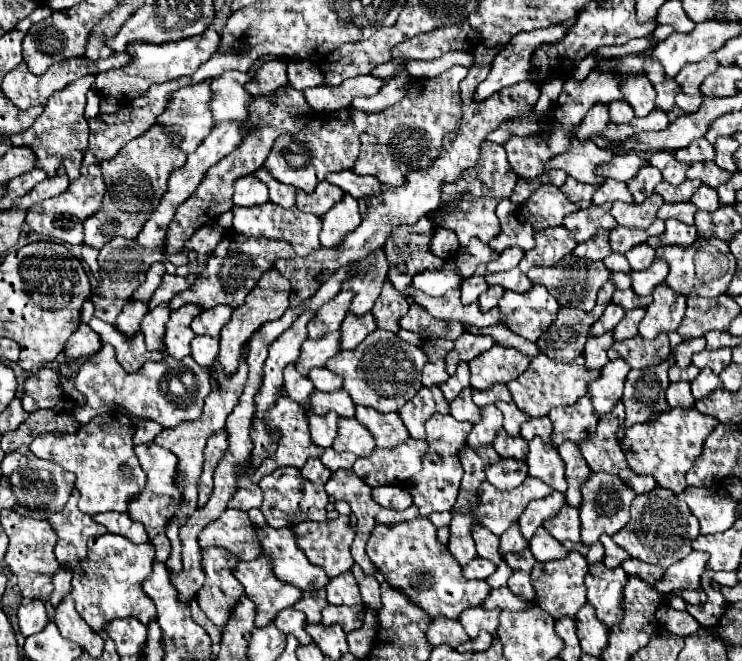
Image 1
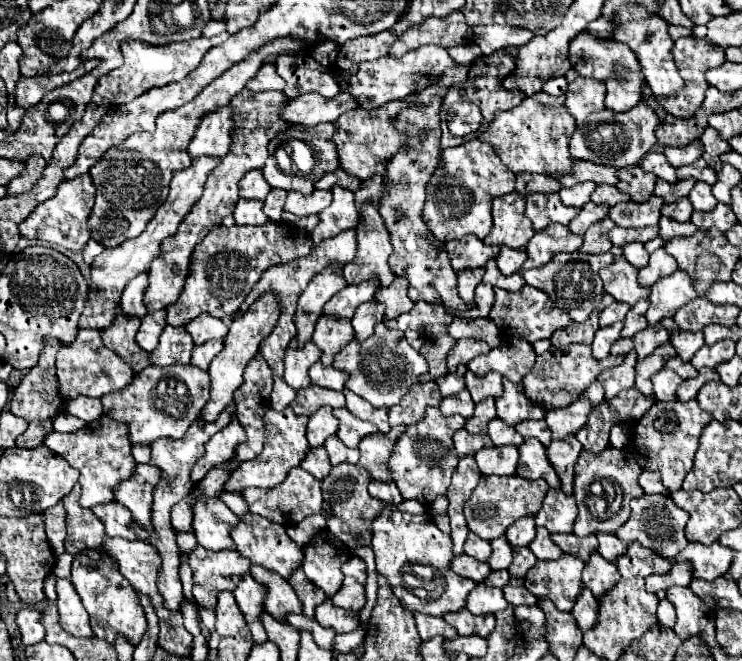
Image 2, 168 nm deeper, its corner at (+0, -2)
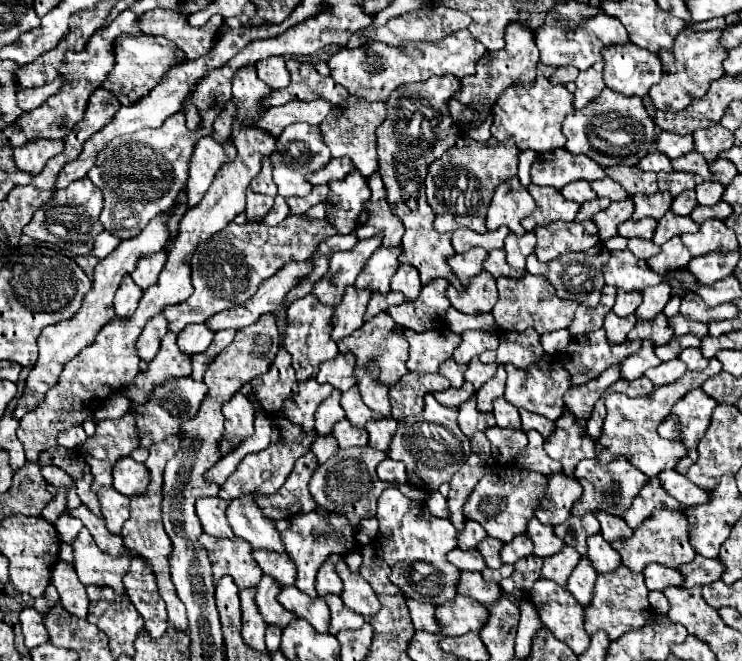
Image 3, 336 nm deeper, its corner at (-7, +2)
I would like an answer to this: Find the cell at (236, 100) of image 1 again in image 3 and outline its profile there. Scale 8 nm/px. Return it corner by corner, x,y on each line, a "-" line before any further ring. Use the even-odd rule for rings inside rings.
203,136
195,144
195,152
189,164
189,182
187,182
189,208
201,202
211,182
215,180
217,172
221,170
221,166
227,162
233,162
235,156
237,156
237,150
233,144
219,144
213,140
213,136

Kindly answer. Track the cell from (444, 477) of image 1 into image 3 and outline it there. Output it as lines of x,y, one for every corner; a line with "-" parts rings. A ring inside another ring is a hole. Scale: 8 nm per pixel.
433,394
425,396
425,408
423,408
421,416
411,416
411,418
405,418
401,422
401,428
397,428
397,432
393,436
393,444
389,444
389,452
387,452
387,456
391,460
401,460
407,466
407,478
409,478
409,482
413,486
421,488
425,494
433,492
433,490
439,490
439,486
443,482
451,482
453,474
461,468
461,464
469,458
469,454
471,454
469,438
457,426
457,408
441,406
433,398

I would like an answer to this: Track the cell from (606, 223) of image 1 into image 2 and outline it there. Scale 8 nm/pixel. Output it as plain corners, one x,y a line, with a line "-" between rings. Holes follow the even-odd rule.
588,202
586,206
582,206
582,212
568,224
568,228
574,234
584,234
592,224
596,224
598,220
604,220
608,216
608,206
606,204
594,204

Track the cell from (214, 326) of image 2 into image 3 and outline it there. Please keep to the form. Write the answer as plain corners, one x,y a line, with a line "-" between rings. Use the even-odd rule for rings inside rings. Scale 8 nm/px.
189,324
189,328
183,328
183,332
177,338
181,352
193,356
209,348
213,340
213,332
205,324

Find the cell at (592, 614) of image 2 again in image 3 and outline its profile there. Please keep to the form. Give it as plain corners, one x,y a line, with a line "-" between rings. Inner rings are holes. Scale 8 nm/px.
583,556
577,564
577,568
573,570
573,574
567,580
567,590
577,598
577,602
581,606
587,606
591,596
593,596
593,584
595,584
597,572
595,568
589,564
589,556

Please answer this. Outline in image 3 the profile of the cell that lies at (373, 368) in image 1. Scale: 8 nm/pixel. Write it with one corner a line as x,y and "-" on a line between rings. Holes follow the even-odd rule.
381,312
373,320
367,320
357,332
353,332
353,336
339,340
337,346
339,346
339,352
353,352
357,356
357,366
363,366
371,360
377,360
379,368
381,368
381,380
387,386
393,386
403,374
409,372
405,366
407,356
409,356
409,344
403,338
401,330
395,328
395,322
387,312

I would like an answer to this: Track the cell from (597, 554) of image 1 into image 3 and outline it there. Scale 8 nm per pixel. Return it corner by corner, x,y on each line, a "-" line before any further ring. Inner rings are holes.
591,512
585,514
583,518
577,516
569,516
569,520
565,520
565,524
557,524
555,526
555,534
567,544
573,546
581,556
587,554
587,538
591,534
599,532
599,524
595,524
595,520
587,520
587,518
595,518

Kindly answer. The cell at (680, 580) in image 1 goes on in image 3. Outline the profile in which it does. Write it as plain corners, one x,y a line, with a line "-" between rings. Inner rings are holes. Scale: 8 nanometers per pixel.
647,564
645,566
645,584
649,590
663,590
667,586
681,586
683,576
675,568
665,568
661,564

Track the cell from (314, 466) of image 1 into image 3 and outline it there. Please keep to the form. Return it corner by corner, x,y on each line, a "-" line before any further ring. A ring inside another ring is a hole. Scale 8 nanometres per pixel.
329,434
329,436
317,436
311,444
311,452
317,456
319,464
323,464
333,452
337,452
337,440

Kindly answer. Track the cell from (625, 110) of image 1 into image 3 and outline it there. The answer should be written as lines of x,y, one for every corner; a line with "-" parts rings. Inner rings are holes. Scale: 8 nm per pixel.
631,42
613,44
613,48
605,48
605,52
601,52
601,56
605,60
605,68
603,68
605,84
623,96
645,96
649,92
649,88
653,84
657,84
657,80
661,78
661,60
653,52
641,50

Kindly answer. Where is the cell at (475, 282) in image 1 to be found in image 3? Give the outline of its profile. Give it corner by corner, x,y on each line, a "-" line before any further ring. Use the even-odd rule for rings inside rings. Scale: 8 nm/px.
473,248
469,252
451,256
449,266
453,268
453,272
461,280
461,284
469,284
469,278
477,276
483,270
485,258
487,258
487,252
483,248

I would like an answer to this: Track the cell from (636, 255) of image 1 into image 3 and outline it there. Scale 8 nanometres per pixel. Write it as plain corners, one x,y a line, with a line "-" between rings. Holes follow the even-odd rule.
631,238
627,248
629,248
637,258
643,258
643,260
647,260
647,258
651,258
651,256
655,256
655,254
659,252
659,246
655,246
651,240
643,240
643,238

